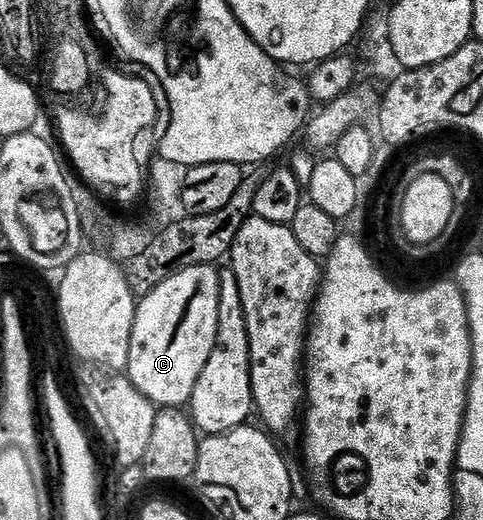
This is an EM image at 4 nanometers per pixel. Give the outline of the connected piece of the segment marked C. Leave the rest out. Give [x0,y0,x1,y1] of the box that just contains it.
[125,264,220,408]

